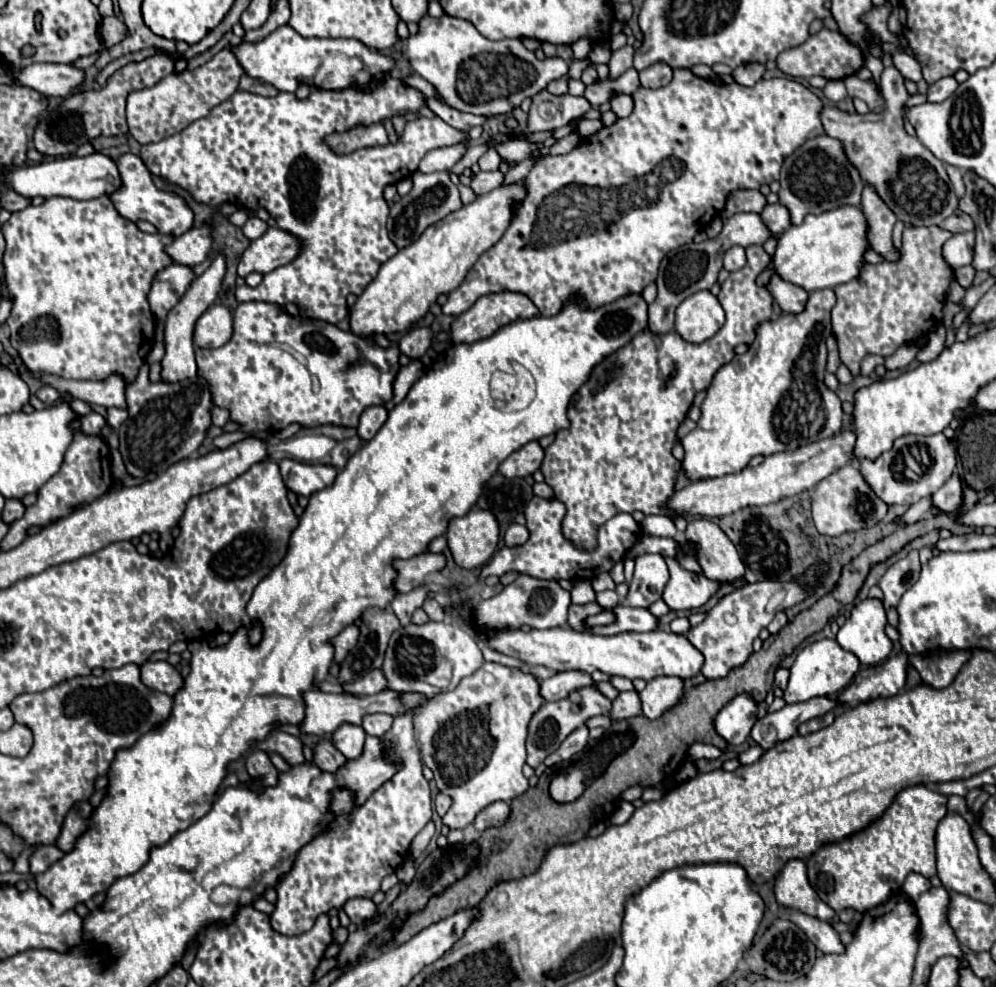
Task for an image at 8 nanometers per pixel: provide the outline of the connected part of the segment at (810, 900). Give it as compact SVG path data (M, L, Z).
M790 859L784 865L784 869L776 877L774 895L782 907L798 909L822 921L832 921L836 915L834 909L830 909L810 887L806 863L802 859Z

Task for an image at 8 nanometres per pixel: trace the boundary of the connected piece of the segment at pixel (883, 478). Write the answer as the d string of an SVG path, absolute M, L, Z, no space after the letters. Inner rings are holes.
M908 435L896 441L894 449L876 461L862 461L860 471L874 493L888 505L912 505L938 491L956 467L956 447L942 435Z

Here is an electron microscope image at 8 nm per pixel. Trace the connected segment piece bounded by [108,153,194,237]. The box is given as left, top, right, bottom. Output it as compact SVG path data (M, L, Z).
M124 153L116 159L118 165L118 173L122 179L122 185L110 193L110 201L114 203L116 211L128 219L128 221L150 221L152 225L156 225L156 229L164 235L172 235L172 237L180 237L182 233L186 233L188 229L192 229L194 225L194 211L185 203L184 199L172 191L164 191L158 189L152 181L152 173L146 169L144 161L132 153Z

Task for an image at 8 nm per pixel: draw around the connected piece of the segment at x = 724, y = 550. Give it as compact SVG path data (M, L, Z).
M708 519L692 521L686 529L686 539L696 543L698 563L710 581L732 583L744 579L744 563L718 525Z

